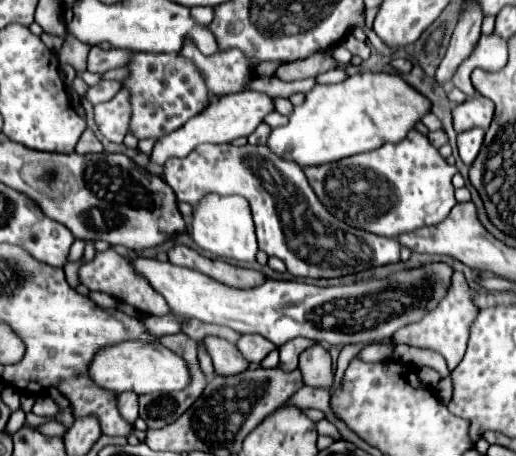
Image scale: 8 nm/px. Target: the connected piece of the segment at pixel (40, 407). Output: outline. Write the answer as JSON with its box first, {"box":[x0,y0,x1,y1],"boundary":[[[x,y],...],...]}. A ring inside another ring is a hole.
{"box":[33,396,57,416],"boundary":[[[39,396],[35,400],[35,406],[33,406],[33,412],[37,416],[53,416],[57,412],[57,404],[49,398],[49,396]]]}

